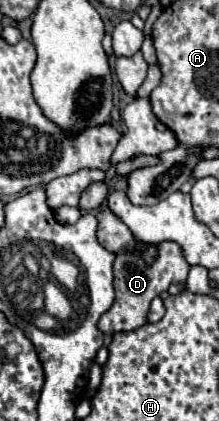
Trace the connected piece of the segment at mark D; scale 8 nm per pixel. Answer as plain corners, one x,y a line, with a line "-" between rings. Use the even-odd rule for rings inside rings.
135,239
133,251
121,251
115,255
113,261
113,285
115,285
115,301
107,313
99,319
99,329
105,333
113,331
133,331
147,323
147,311
149,303
159,295
161,289
167,289
173,283
183,283
187,279
191,265
187,265
183,257
183,249
175,245
175,241
161,241
161,243
143,243
-
153,245
157,249
157,257
153,263
145,263
141,253

